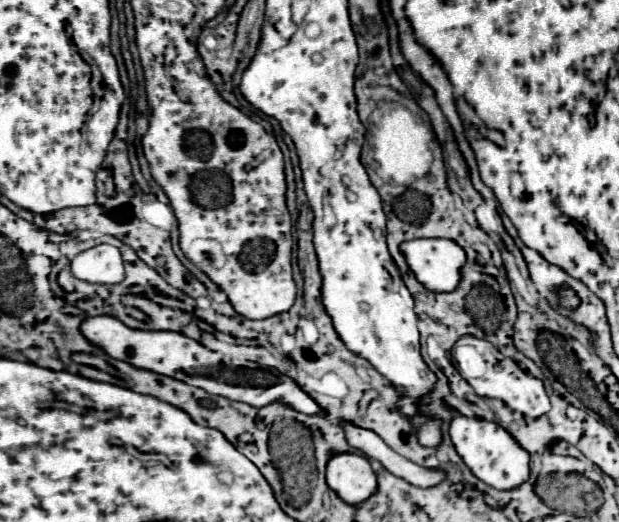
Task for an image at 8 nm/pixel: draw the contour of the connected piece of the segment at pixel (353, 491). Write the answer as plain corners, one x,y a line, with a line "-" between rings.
337,454
327,464
329,488
351,506
363,504
373,492
377,492
375,472
365,456

